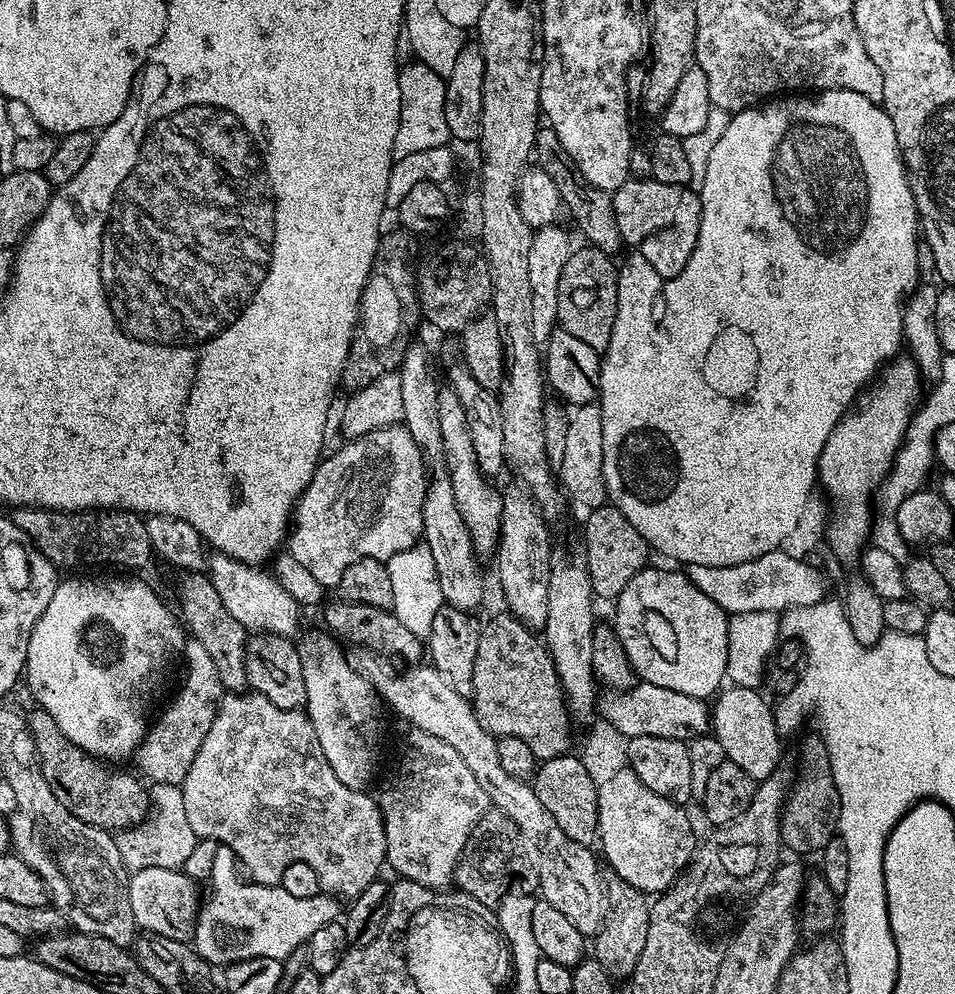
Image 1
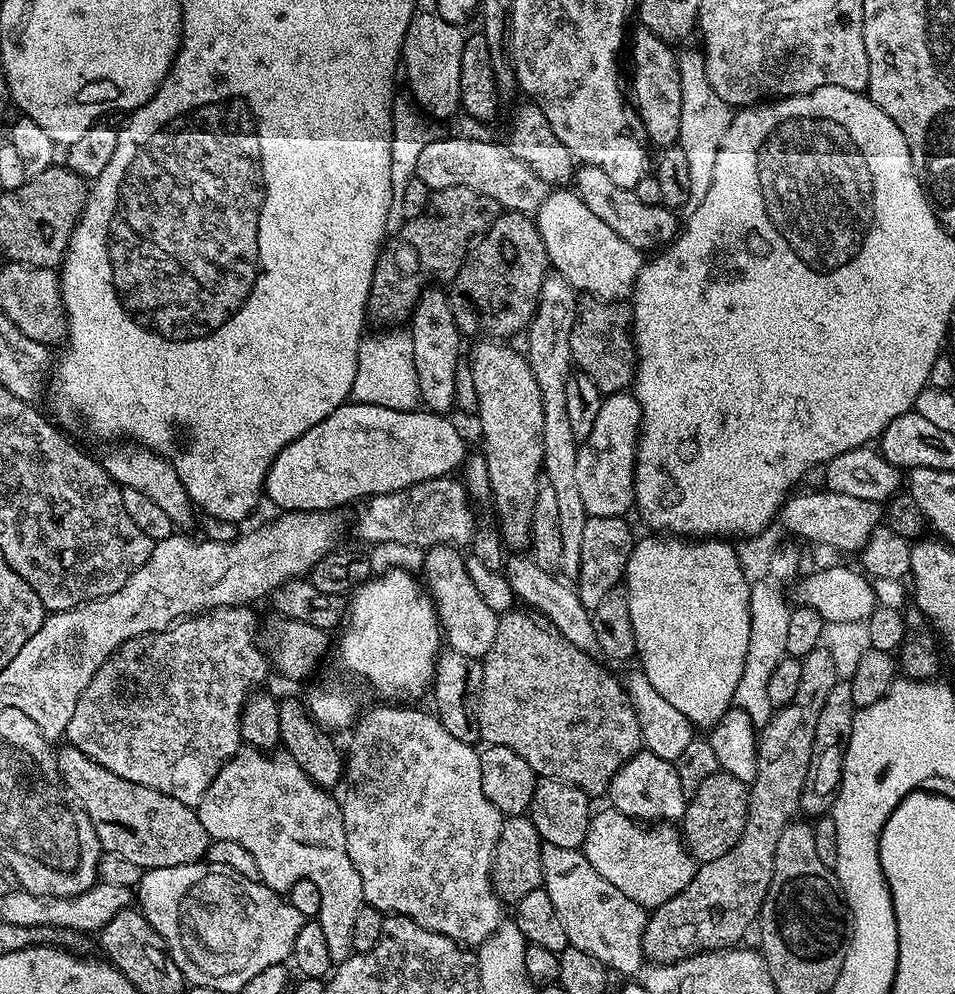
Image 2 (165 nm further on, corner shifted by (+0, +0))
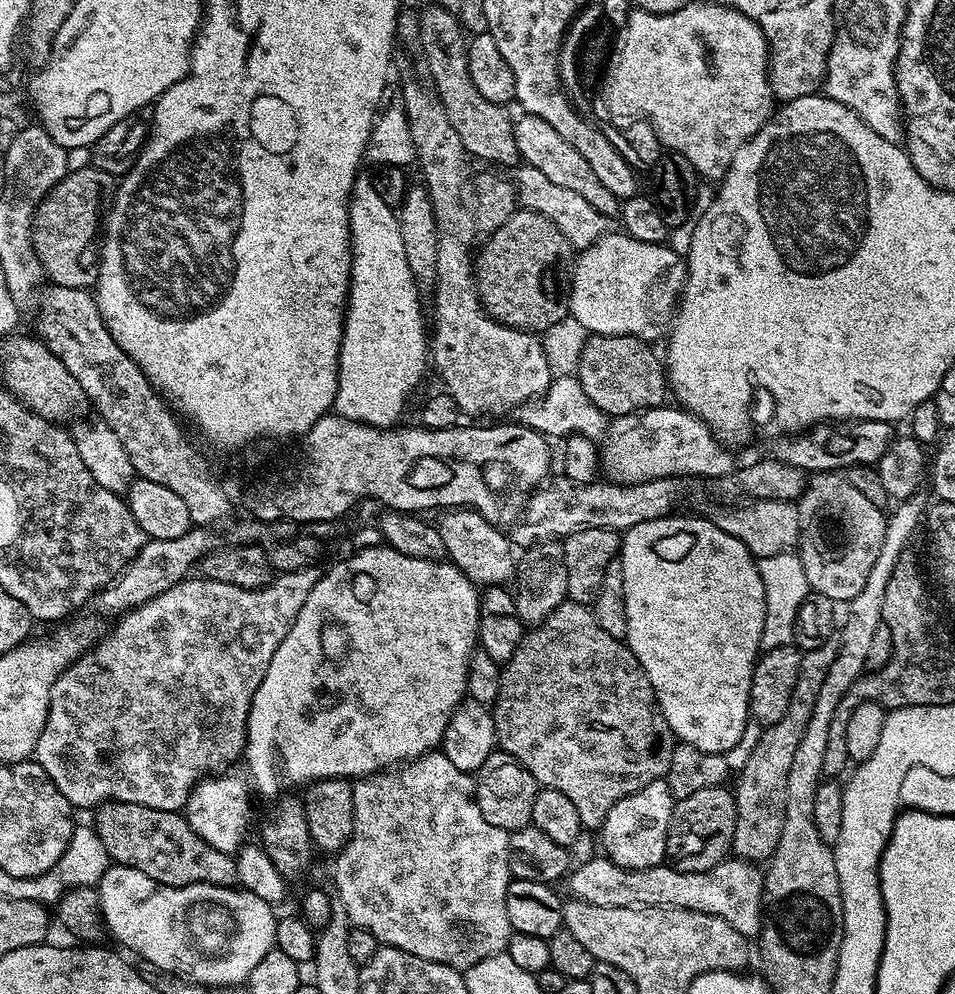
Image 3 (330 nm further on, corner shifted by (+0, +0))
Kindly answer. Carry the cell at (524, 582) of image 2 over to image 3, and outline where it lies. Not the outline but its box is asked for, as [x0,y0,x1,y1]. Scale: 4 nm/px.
[436,509,518,588]

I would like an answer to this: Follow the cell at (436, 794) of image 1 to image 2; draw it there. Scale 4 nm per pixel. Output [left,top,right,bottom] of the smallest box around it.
[342,703,502,946]

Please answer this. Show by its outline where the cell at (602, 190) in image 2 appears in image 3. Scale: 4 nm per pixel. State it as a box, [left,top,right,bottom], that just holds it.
[512,115,621,218]

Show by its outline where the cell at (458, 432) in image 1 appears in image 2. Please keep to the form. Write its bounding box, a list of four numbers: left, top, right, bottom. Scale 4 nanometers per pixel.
[410,286,462,414]

